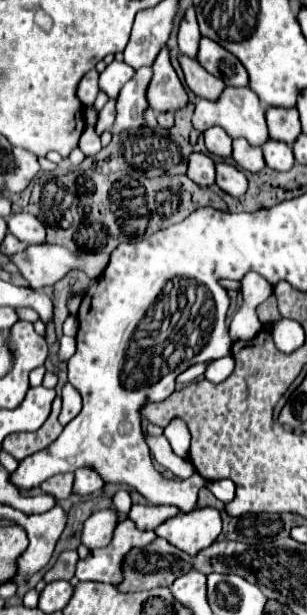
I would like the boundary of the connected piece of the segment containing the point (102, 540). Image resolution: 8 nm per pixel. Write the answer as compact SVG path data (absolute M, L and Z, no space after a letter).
M114 509L96 511L96 513L92 513L86 519L80 541L90 551L96 549L96 547L104 547L112 539L112 529L114 527L116 527L116 513L114 513Z

